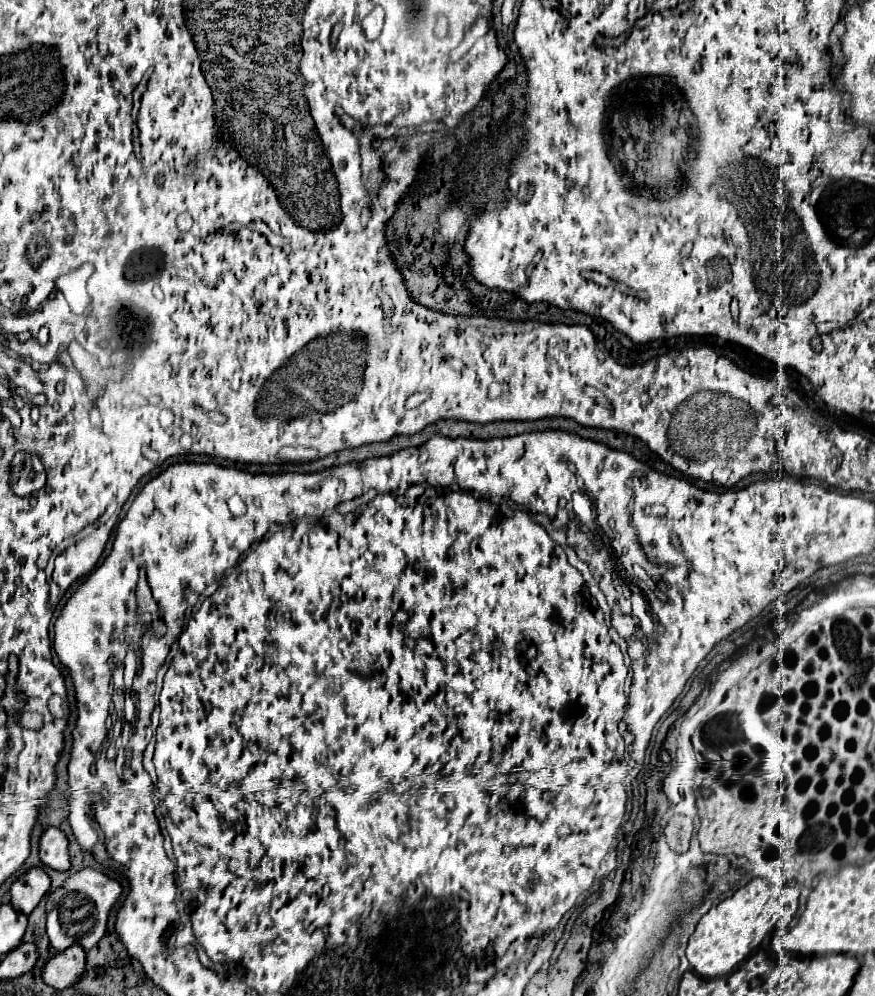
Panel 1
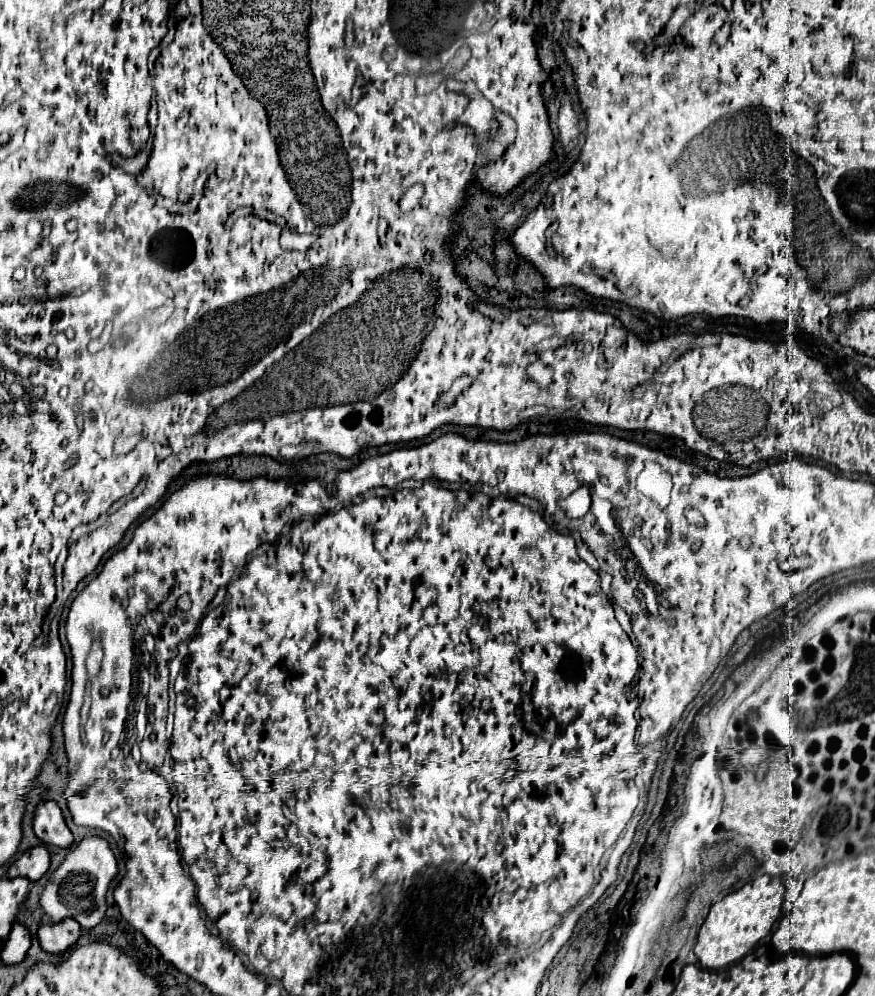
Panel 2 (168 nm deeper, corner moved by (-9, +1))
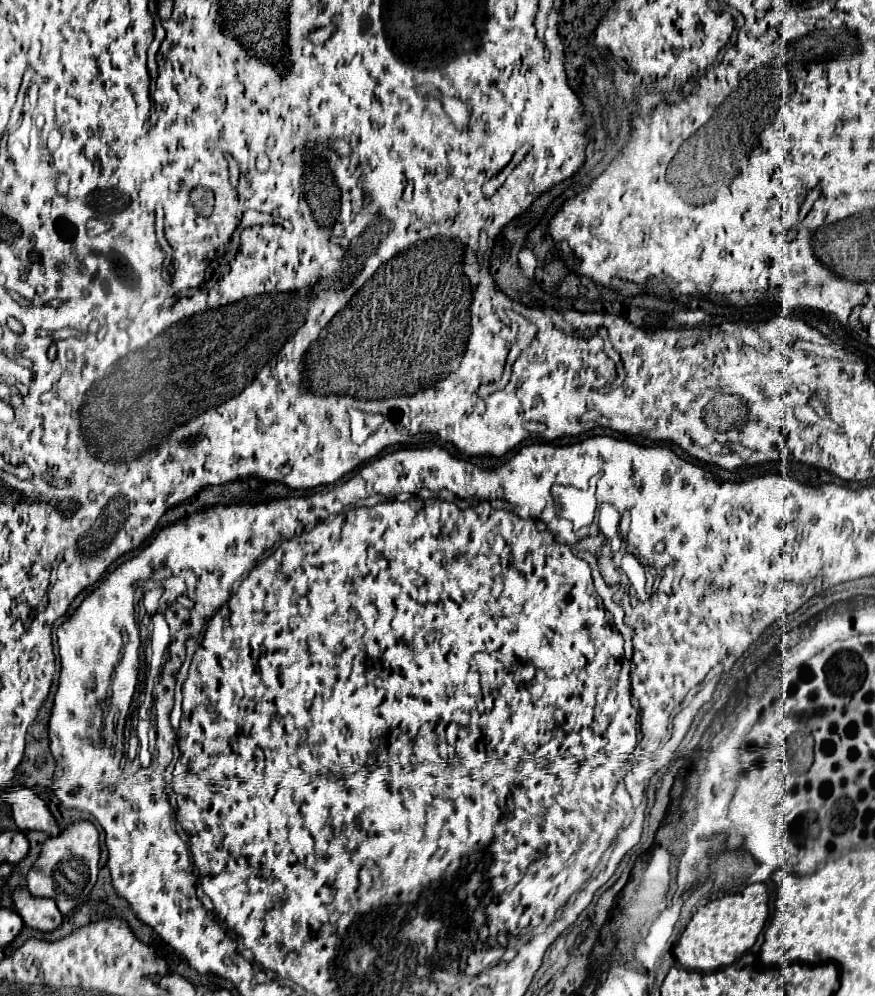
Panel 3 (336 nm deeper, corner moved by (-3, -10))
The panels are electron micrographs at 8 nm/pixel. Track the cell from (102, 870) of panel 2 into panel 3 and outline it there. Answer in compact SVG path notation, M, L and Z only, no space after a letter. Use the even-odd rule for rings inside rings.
M76 820L62 828L56 836L46 836L40 854L26 876L26 888L32 896L52 898L62 914L76 910L96 884L100 862L100 842L98 830L90 820Z

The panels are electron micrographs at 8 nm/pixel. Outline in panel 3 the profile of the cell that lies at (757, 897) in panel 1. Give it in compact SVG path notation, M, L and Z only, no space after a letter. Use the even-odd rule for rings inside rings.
M750 884L742 894L730 894L700 906L686 924L674 956L681 966L698 972L718 970L736 962L748 948L754 946L758 934L768 920L768 890L764 884Z

